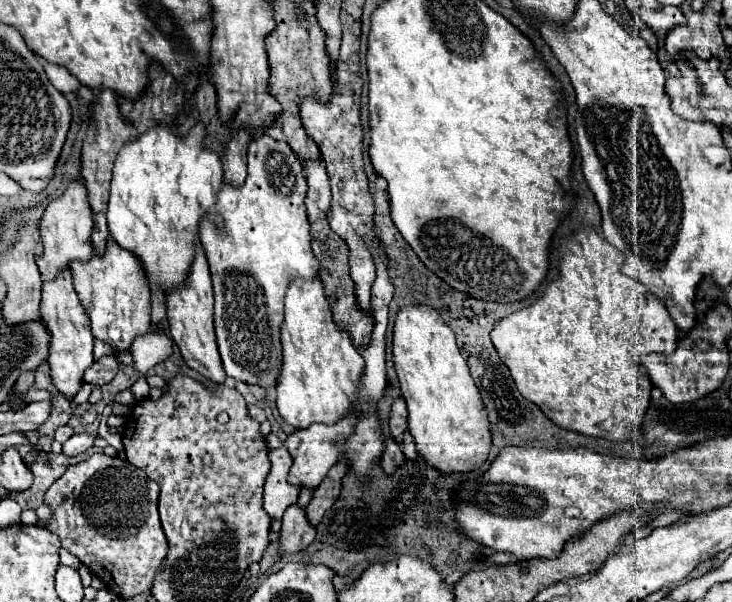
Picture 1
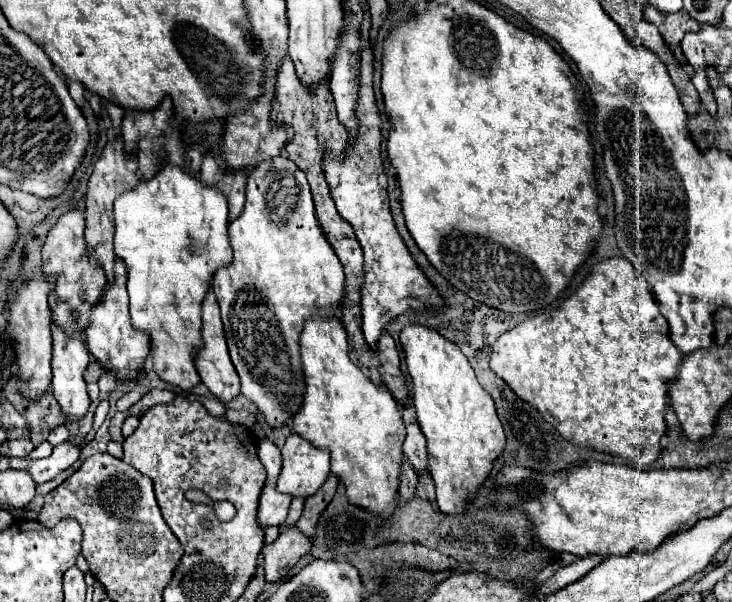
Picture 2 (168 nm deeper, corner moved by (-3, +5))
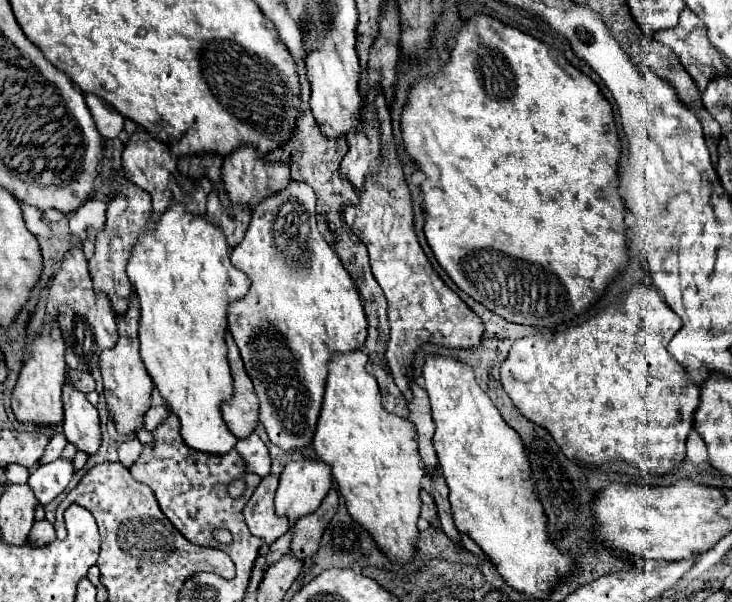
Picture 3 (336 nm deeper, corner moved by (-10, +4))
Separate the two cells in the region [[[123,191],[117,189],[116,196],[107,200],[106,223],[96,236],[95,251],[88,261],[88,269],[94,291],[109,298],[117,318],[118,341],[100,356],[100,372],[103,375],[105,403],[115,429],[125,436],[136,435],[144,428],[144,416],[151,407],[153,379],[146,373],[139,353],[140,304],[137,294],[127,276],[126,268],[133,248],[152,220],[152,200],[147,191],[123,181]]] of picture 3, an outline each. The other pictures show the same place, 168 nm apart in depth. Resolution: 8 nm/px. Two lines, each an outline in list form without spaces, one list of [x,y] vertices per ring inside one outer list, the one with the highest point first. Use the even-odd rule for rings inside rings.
[[[123,181],[123,191],[117,189],[116,196],[107,200],[106,223],[96,236],[95,251],[88,261],[88,269],[94,291],[106,295],[116,316],[123,316],[129,310],[134,288],[127,276],[126,268],[133,248],[152,220],[152,200],[147,191]]]
[[[137,294],[132,295],[129,310],[117,318],[118,341],[111,349],[105,349],[100,356],[100,372],[103,375],[105,403],[115,429],[125,436],[136,435],[144,428],[144,416],[151,407],[153,379],[146,373],[139,353],[140,304]]]

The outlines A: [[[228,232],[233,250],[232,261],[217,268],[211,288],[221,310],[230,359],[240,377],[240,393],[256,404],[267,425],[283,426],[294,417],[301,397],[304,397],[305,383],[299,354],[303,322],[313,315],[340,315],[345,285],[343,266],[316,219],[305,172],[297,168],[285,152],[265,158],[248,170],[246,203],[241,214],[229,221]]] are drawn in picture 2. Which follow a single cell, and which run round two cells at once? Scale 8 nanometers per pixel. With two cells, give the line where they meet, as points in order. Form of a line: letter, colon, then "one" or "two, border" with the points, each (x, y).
A: one

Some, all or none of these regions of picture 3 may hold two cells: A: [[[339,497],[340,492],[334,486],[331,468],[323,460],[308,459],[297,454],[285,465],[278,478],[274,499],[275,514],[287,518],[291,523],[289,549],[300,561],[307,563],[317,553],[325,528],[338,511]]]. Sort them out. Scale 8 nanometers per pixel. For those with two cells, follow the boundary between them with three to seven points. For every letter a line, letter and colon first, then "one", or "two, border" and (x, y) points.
A: two, border (334, 486), (315, 510), (291, 523)

